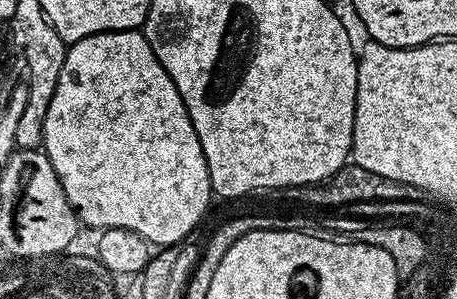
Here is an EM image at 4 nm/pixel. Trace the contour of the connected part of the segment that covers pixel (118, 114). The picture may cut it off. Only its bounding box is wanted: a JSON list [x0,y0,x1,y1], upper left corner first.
[42,29,214,247]

